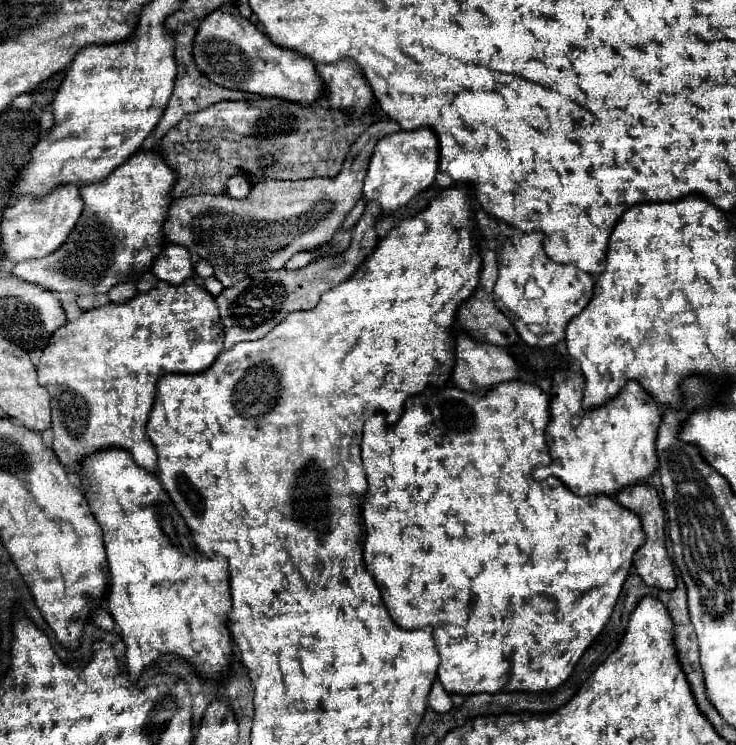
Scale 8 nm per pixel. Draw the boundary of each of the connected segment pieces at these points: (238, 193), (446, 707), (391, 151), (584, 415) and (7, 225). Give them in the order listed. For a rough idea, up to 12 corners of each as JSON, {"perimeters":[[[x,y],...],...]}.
{"perimeters":[[[233,176],[227,182],[227,194],[245,198],[251,184],[245,176]],[[435,680],[429,708],[439,716],[453,708],[449,694]],[[423,126],[377,142],[363,198],[383,214],[433,184],[437,134]],[[556,371],[553,462],[577,496],[617,492],[659,468],[663,412],[633,380],[587,412],[581,373]],[[75,184],[23,196],[3,214],[9,262],[43,258],[83,210]]]}

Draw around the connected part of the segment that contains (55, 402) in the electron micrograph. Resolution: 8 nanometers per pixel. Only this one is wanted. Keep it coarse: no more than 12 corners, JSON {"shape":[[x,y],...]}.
{"shape":[[161,282],[83,312],[37,364],[69,474],[145,434],[163,374],[223,350],[215,298]]}

